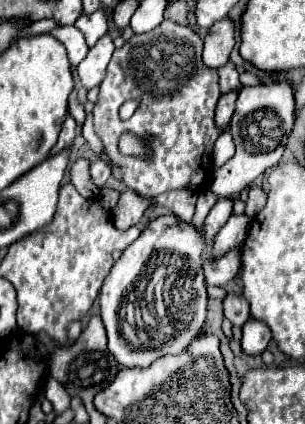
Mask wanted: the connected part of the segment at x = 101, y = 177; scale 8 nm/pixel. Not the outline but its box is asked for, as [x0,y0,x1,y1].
[91,160,111,188]

